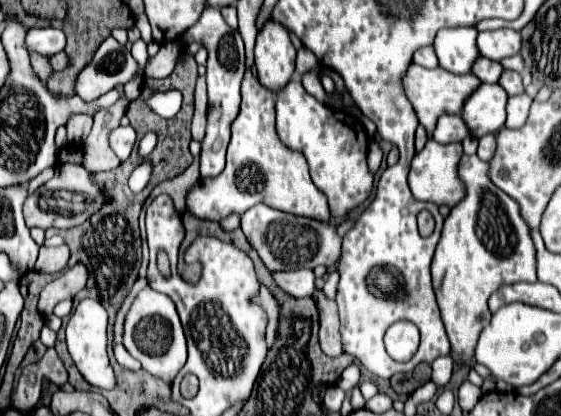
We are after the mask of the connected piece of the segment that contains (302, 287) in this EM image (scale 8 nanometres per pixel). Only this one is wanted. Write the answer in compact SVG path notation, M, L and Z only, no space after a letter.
M311 269L281 271L273 273L277 285L293 297L313 297L315 293L315 273Z

